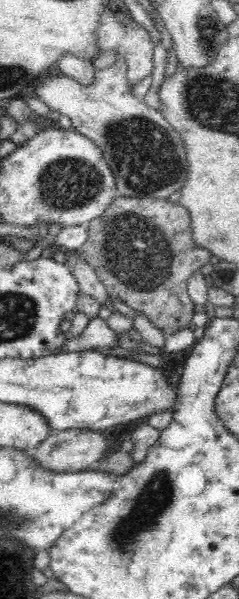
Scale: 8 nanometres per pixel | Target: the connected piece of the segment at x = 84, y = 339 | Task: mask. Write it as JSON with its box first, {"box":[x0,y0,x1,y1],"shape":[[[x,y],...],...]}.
{"box":[58,318,118,353],"shape":[[[89,318],[83,333],[73,340],[68,340],[58,353],[88,351],[96,348],[118,347],[117,333],[108,328],[106,319]]]}

